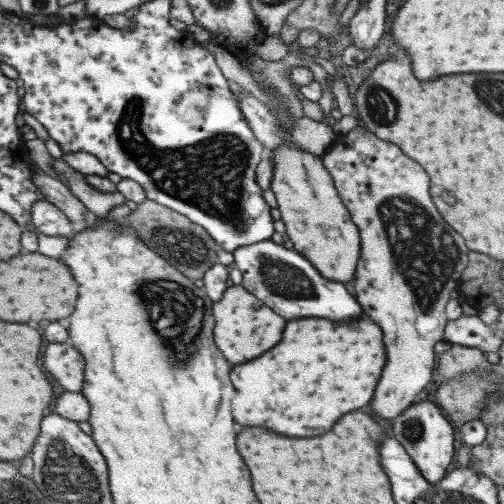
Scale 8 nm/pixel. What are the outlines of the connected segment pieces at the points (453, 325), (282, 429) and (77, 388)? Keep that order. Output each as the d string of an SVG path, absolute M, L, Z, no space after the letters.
M478 309L478 314L463 314L456 320L449 320L444 326L443 340L460 349L478 348L482 352L498 352L503 337L494 334L491 325L484 324L480 312Z
M324 318L292 320L284 342L232 372L240 390L236 396L240 424L264 426L286 436L320 436L344 414L370 404L386 364L382 330L376 322L370 318L342 324Z
M50 344L46 360L54 378L72 392L83 392L87 382L87 358L72 344Z

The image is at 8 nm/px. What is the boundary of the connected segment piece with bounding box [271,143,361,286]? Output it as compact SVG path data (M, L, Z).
M284 143L273 152L271 158L275 164L272 187L279 208L283 212L283 222L287 227L286 238L294 242L295 248L304 254L323 277L349 286L360 258L360 232L352 222L349 210L344 206L334 186L330 171L324 166L323 157L309 153L296 145Z

